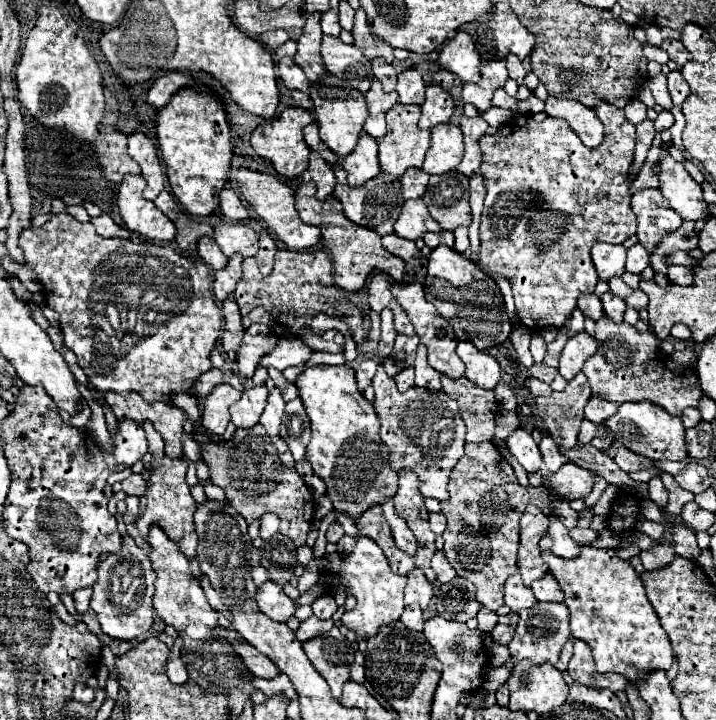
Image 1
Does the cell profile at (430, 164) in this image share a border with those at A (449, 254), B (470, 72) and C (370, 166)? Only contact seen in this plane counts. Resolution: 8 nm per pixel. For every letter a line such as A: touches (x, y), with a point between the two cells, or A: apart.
A: apart
B: apart
C: apart

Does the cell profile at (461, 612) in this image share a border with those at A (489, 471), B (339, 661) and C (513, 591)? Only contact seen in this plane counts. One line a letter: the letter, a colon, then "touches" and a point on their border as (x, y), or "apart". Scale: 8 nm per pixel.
A: touches (472, 584)
B: apart
C: apart

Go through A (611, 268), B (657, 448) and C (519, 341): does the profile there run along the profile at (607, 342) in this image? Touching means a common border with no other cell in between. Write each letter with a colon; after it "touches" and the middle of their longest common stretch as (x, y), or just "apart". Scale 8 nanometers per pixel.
A: apart
B: touches (653, 403)
C: apart

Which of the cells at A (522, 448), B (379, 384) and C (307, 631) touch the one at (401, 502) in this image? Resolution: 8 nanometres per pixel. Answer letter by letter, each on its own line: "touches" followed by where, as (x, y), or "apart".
A: apart
B: touches (417, 480)
C: apart

